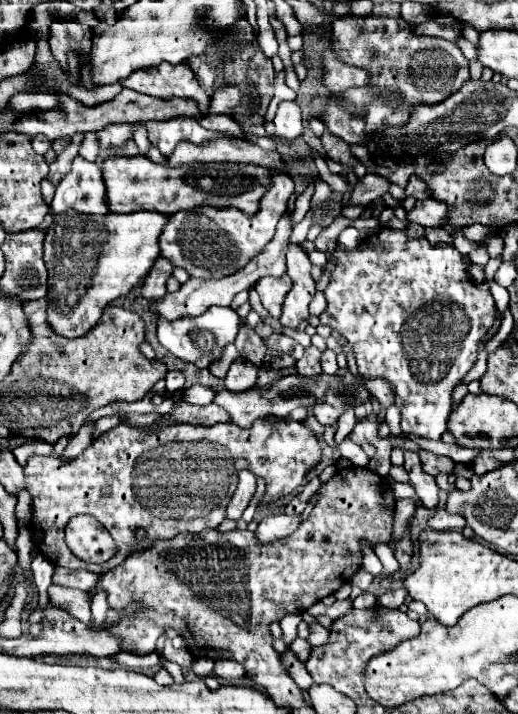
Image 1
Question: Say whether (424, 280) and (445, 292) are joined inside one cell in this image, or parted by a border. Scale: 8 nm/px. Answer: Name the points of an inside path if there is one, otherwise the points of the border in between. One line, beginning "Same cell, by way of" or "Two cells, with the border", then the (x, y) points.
Same cell, by way of (435, 276)

